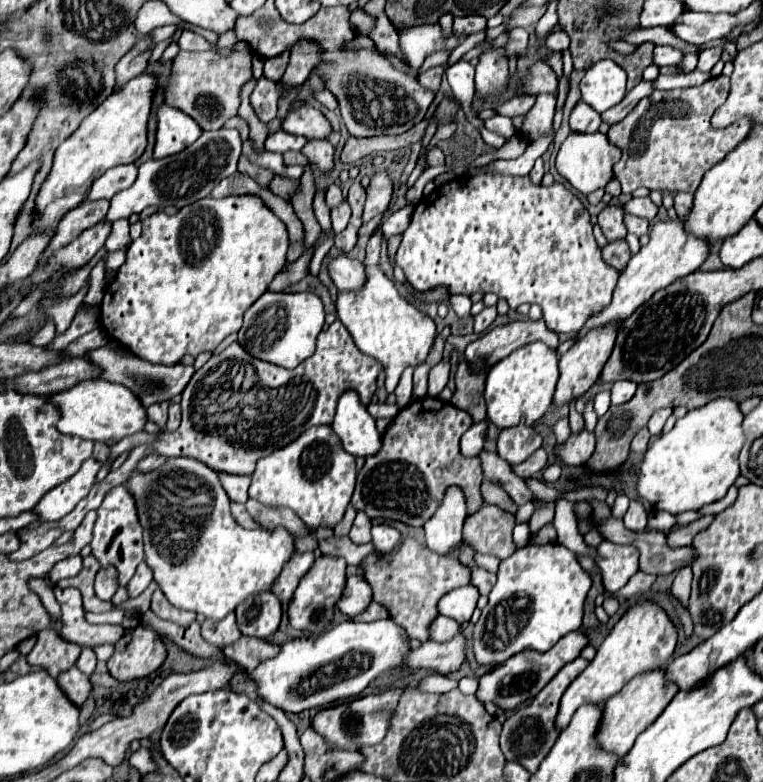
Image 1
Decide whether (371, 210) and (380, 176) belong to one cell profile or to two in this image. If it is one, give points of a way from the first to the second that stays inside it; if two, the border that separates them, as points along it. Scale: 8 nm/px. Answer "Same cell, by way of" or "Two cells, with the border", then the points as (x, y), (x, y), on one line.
Same cell, by way of (374, 193)

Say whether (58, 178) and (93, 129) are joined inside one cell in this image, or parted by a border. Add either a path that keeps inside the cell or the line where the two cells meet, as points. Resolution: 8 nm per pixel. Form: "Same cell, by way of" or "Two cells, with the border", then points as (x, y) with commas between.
Same cell, by way of (99, 141)

